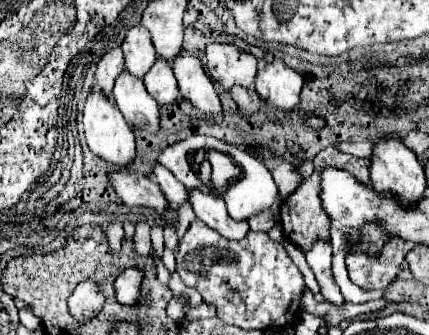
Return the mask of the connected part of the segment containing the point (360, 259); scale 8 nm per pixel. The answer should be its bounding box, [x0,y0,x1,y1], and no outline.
[345,237,405,289]

